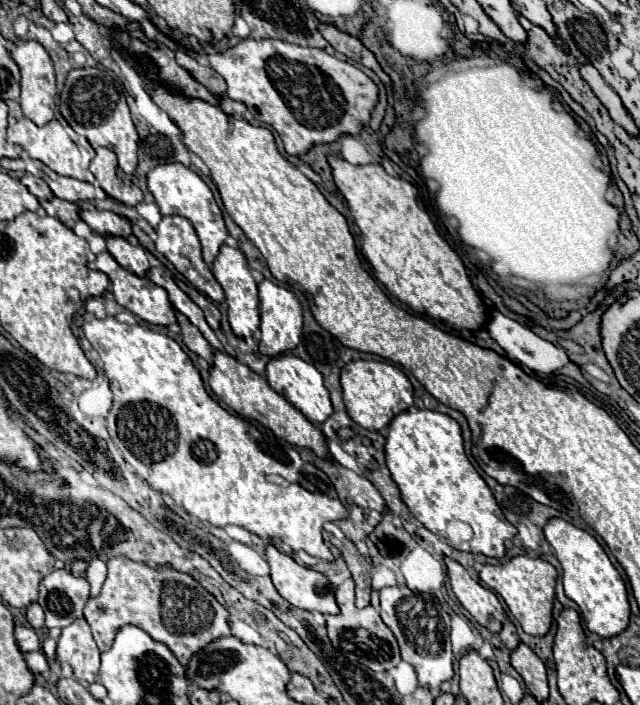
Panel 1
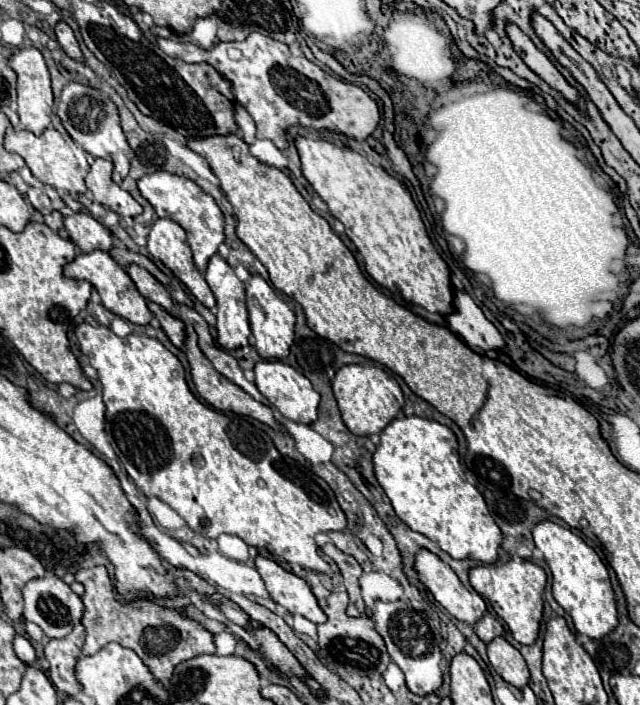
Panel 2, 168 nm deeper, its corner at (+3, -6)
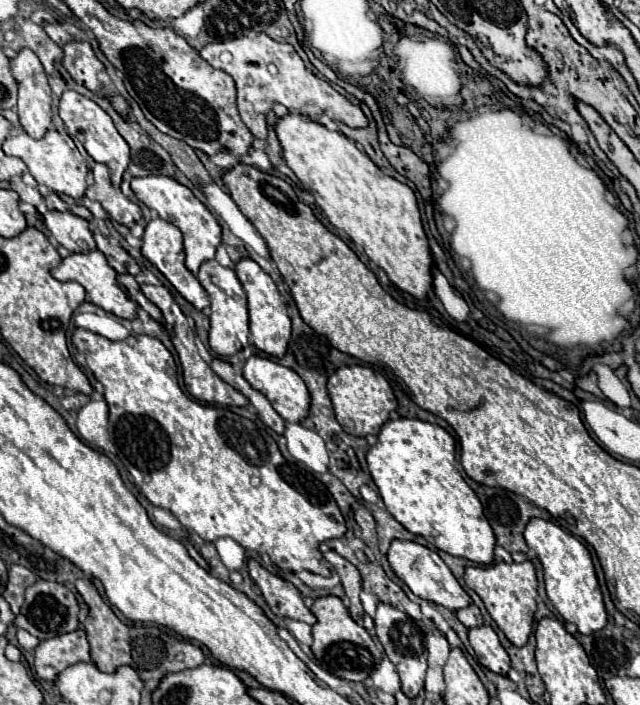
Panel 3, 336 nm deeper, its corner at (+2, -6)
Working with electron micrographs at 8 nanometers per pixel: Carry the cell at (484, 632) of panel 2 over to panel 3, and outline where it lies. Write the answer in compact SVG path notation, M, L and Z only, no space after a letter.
M470 604L470 606L462 608L462 610L458 610L458 612L456 612L456 618L458 618L466 628L474 628L474 626L482 626L482 624L484 624L484 618L482 618L482 614L480 614L480 610L478 610L476 604Z

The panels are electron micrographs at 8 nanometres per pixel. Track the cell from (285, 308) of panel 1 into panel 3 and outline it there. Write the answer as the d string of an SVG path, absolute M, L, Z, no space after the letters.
M242 258L236 262L234 266L236 276L240 278L246 294L248 294L248 312L250 312L250 336L252 342L258 350L282 358L286 354L288 348L288 340L290 340L290 318L286 314L286 304L280 298L280 292L274 284L274 280L250 258Z

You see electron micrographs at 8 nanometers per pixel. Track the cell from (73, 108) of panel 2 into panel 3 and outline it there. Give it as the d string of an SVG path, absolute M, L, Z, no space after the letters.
M64 92L62 98L60 98L60 108L58 108L58 114L70 134L70 138L76 138L84 144L86 152L96 160L96 162L102 162L108 166L110 170L110 176L112 176L112 184L114 186L120 186L122 182L122 174L124 170L128 168L128 162L130 162L130 148L126 144L126 140L118 134L118 130L114 128L112 124L112 118L96 104L92 102L90 98L78 94L78 92Z

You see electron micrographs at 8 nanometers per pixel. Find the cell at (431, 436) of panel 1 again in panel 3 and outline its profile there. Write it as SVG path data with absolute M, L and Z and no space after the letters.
M398 418L398 420L388 420L380 434L378 442L368 450L366 454L368 470L378 486L378 492L384 500L386 510L412 534L424 536L430 544L434 544L438 550L444 550L452 556L468 558L476 564L490 564L494 560L494 532L484 518L482 504L474 490L464 482L460 470L458 470L458 460L456 460L456 442L454 438L440 428L438 424L430 424L418 418Z

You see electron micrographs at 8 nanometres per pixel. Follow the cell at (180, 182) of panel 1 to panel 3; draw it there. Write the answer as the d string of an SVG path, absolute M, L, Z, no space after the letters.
M146 176L146 178L134 178L132 180L132 192L136 194L136 198L156 210L160 214L160 218L172 222L176 228L180 228L180 232L184 234L184 254L186 254L186 268L196 274L200 264L206 260L214 258L216 246L222 240L222 228L218 224L218 220L214 218L214 214L192 194L192 190L188 190L186 186L178 184L174 178L168 176Z

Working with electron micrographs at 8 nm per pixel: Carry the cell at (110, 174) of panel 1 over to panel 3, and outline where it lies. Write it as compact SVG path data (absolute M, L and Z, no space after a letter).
M94 164L92 174L94 174L96 196L98 196L98 202L102 204L102 208L110 214L112 220L116 220L116 222L132 228L140 220L140 216L142 216L140 208L134 202L130 202L120 192L120 188L112 186L110 172L108 172L106 164Z

